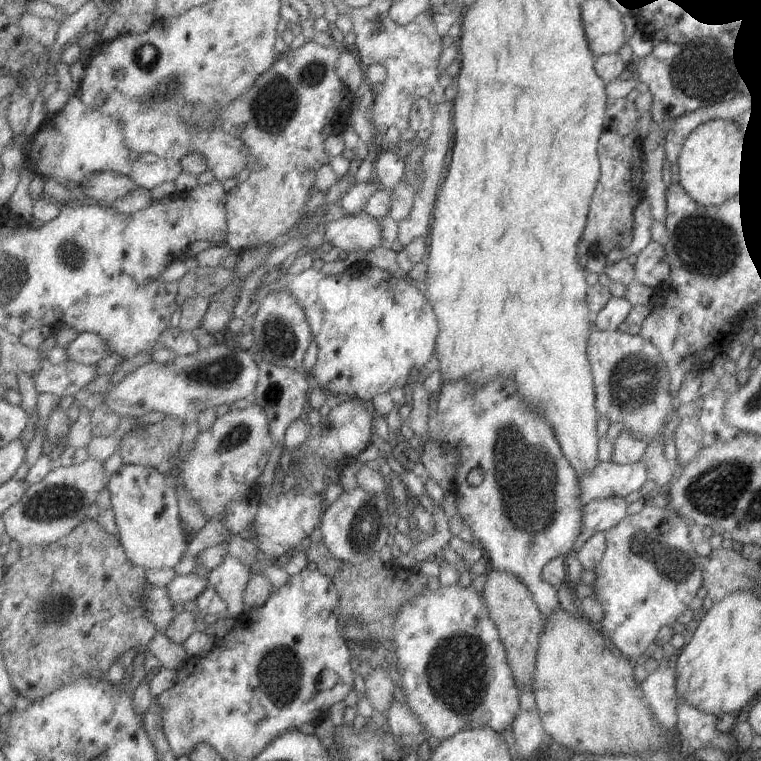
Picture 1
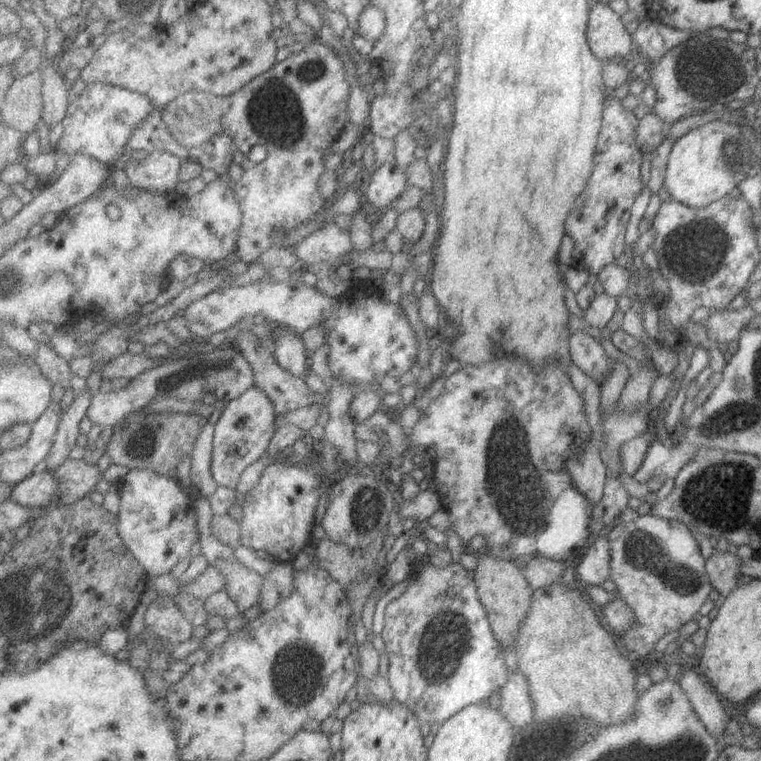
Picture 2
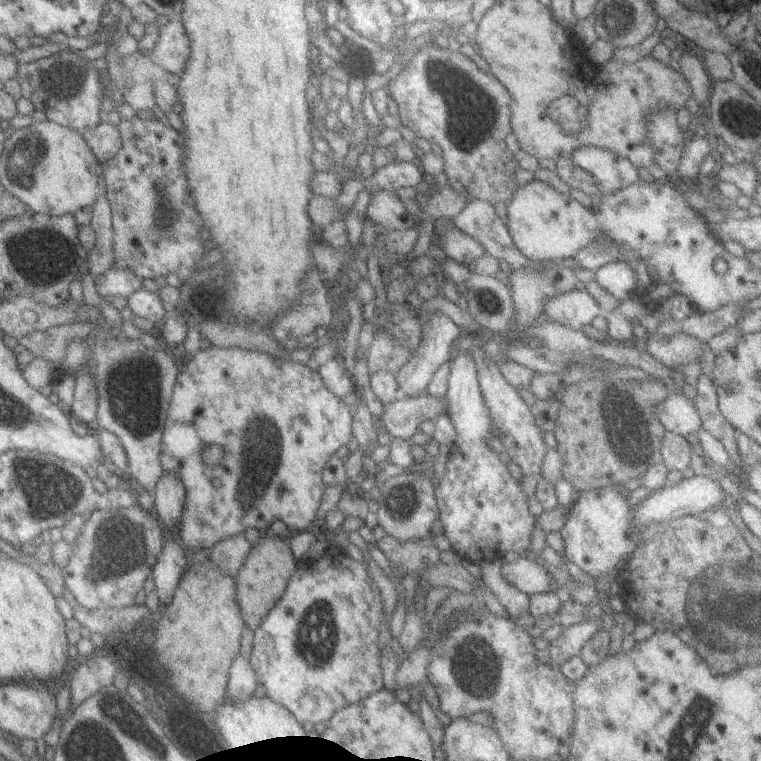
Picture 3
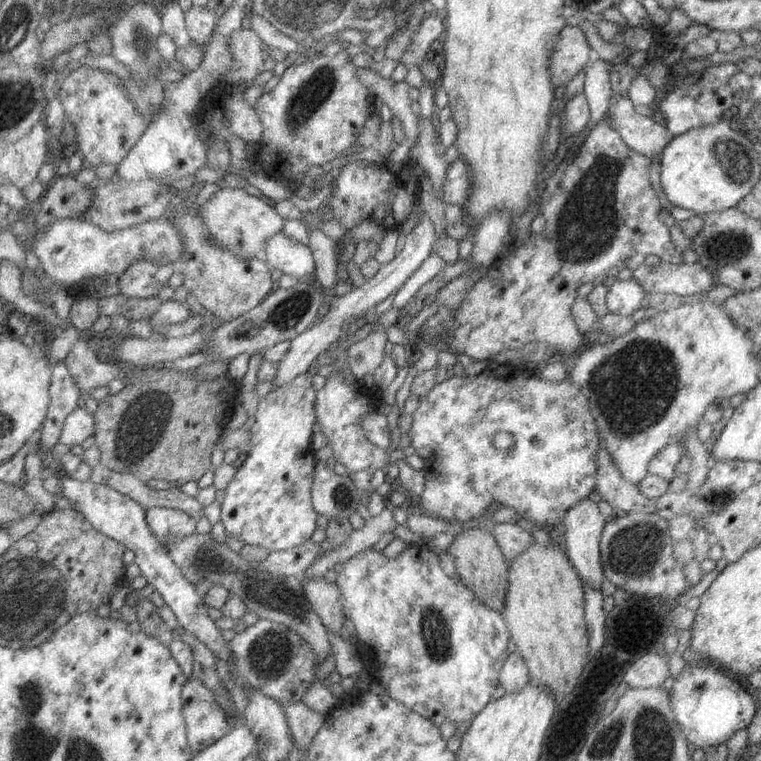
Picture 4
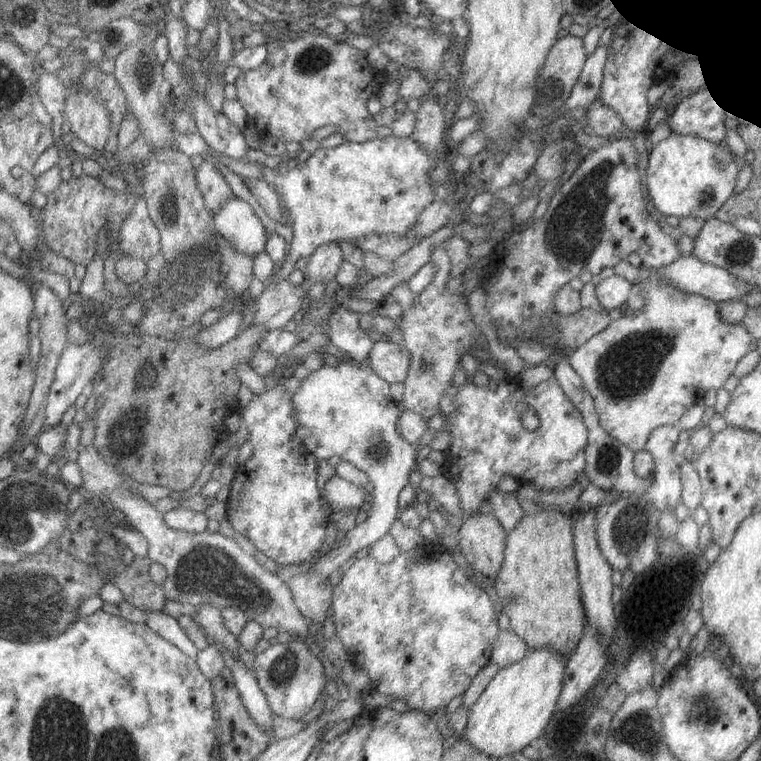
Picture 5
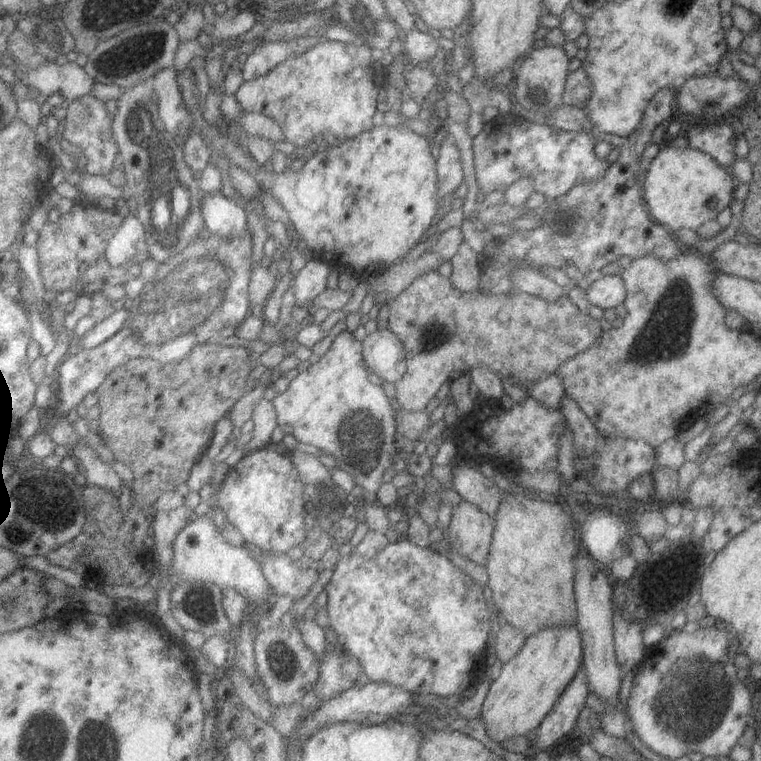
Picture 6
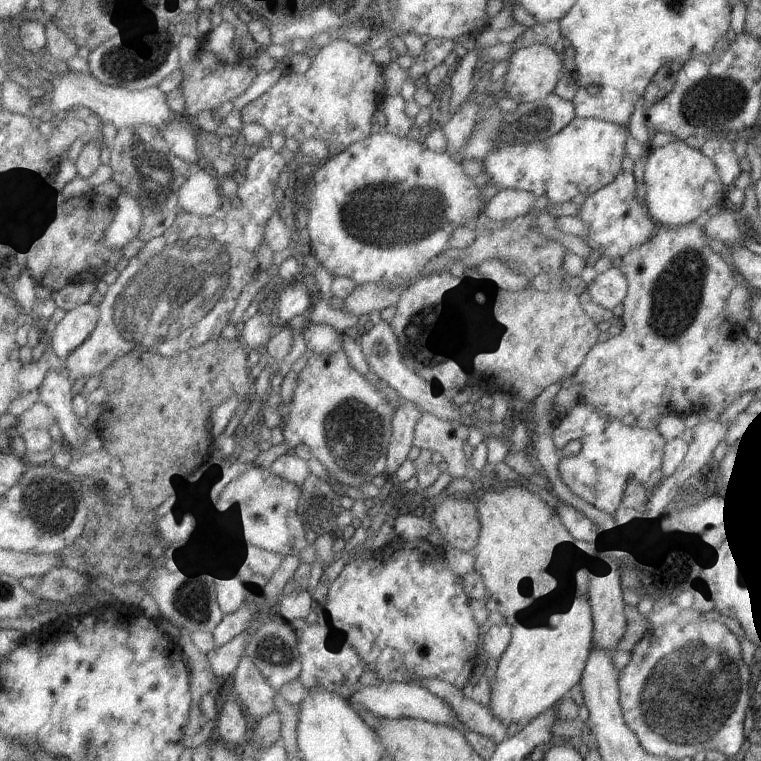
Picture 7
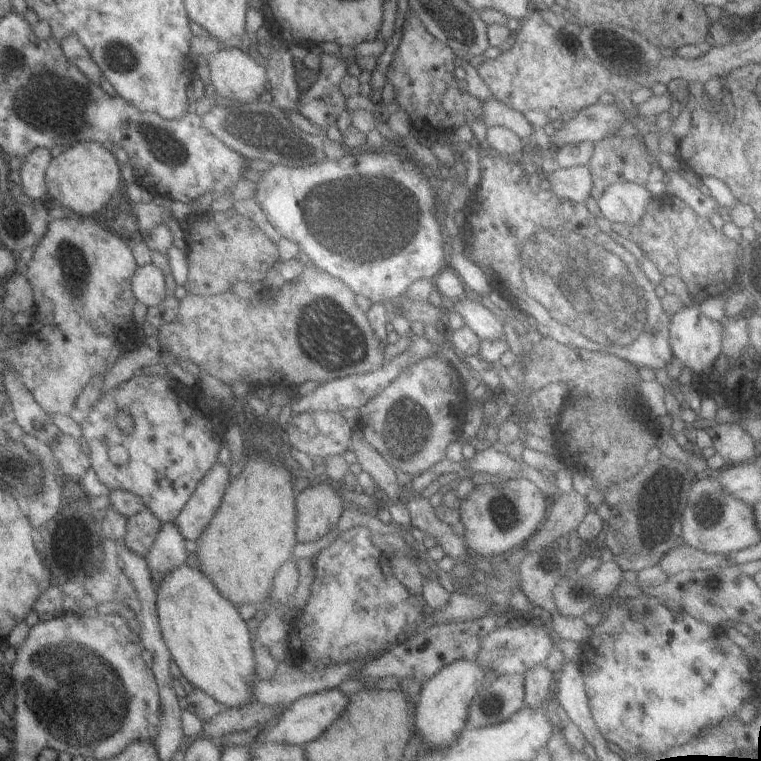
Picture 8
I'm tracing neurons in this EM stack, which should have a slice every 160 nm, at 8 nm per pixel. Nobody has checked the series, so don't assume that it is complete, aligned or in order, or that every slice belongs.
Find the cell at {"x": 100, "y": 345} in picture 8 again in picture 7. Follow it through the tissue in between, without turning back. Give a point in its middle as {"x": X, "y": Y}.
{"x": 678, "y": 356}

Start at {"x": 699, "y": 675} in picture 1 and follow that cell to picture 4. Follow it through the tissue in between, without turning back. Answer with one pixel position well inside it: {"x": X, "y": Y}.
{"x": 752, "y": 609}

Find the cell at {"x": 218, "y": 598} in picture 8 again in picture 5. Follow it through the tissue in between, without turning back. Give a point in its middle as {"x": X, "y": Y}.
{"x": 514, "y": 709}

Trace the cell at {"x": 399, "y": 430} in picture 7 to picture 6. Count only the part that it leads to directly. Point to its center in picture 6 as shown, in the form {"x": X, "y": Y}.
{"x": 443, "y": 333}

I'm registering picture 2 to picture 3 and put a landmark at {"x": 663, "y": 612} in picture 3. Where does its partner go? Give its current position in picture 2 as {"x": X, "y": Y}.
{"x": 90, "y": 607}

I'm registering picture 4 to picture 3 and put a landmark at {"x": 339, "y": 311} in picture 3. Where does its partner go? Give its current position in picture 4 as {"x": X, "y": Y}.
{"x": 423, "y": 322}

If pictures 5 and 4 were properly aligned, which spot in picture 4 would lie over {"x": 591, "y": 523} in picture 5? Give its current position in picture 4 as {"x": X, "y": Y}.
{"x": 586, "y": 537}

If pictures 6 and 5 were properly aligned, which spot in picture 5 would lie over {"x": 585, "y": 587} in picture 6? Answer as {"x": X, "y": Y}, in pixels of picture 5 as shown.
{"x": 584, "y": 586}

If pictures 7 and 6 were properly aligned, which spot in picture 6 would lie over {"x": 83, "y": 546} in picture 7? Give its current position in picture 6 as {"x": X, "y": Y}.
{"x": 84, "y": 546}

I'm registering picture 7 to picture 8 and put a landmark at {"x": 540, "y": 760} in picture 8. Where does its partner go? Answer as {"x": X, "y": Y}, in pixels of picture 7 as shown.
{"x": 220, "y": 760}

